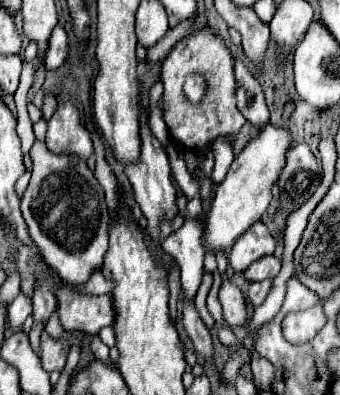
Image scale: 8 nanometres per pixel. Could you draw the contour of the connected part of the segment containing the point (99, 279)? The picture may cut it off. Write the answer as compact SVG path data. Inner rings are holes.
M94 272L92 278L82 288L88 294L110 294L112 292L112 282L108 282L100 272Z

